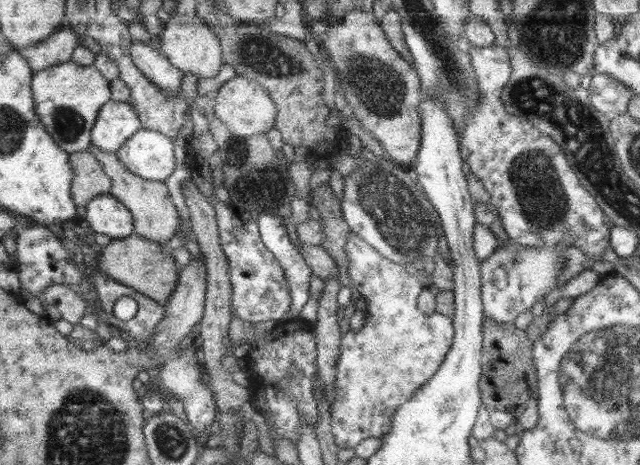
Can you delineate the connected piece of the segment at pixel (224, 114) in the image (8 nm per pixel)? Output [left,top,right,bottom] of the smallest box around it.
[216,75,278,137]

